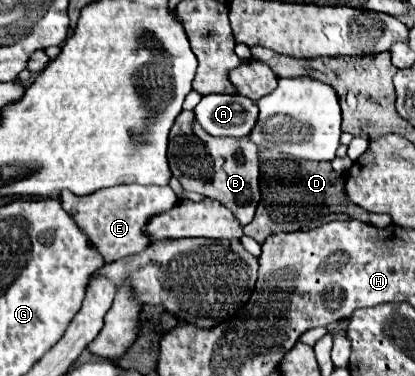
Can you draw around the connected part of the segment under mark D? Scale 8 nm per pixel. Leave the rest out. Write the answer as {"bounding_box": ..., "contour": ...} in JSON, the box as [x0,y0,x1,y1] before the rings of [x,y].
{"bounding_box":[243,150,391,244],"contour":[[[263,150],[261,158],[261,202],[257,206],[257,214],[253,222],[243,226],[243,232],[255,238],[259,244],[265,242],[269,234],[277,232],[295,232],[295,230],[311,230],[329,214],[347,214],[355,220],[373,224],[377,228],[385,228],[391,224],[389,214],[373,214],[361,210],[345,198],[345,174],[339,174],[331,168],[331,162],[311,162],[289,158],[287,154],[275,150]]]}

